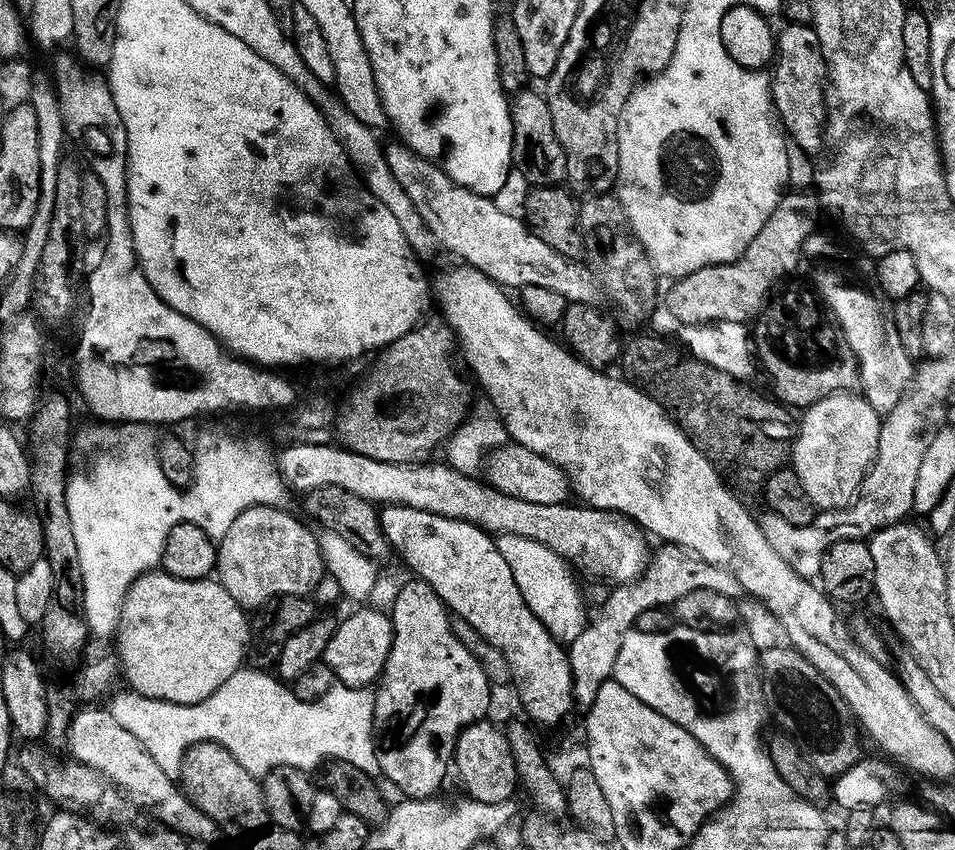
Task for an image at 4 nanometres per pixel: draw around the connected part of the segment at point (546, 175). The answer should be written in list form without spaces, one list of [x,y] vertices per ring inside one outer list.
[[[521,90],[511,97],[512,113],[512,163],[517,172],[533,187],[559,185],[566,177],[566,154],[558,134],[554,134],[554,118],[550,118],[550,106],[543,95]]]

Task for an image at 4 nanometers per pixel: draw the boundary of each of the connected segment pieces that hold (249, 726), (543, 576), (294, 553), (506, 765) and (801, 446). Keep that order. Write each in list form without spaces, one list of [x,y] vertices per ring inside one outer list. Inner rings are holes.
[[[242,666],[237,670],[234,674],[230,674],[230,678],[226,678],[226,682],[222,682],[222,686],[218,686],[218,690],[214,690],[214,694],[210,694],[210,698],[206,698],[202,702],[198,702],[197,704],[175,704],[174,702],[166,702],[165,700],[159,700],[158,698],[146,698],[142,694],[138,694],[137,692],[133,692],[131,690],[123,690],[124,692],[116,692],[113,691],[111,693],[112,701],[106,704],[108,712],[110,714],[114,714],[114,718],[117,722],[119,722],[125,730],[130,730],[130,734],[134,734],[134,738],[138,738],[138,742],[142,742],[142,746],[146,746],[146,754],[150,754],[150,758],[154,758],[154,762],[158,762],[158,766],[162,768],[166,772],[168,776],[173,778],[179,777],[180,775],[180,764],[184,761],[184,755],[186,754],[186,750],[190,746],[194,746],[198,742],[206,742],[209,740],[210,742],[214,742],[215,744],[220,744],[226,750],[230,750],[230,754],[234,754],[234,758],[238,758],[238,762],[242,762],[242,766],[245,770],[250,770],[250,774],[257,778],[263,778],[263,776],[268,773],[268,771],[272,768],[277,768],[278,766],[294,766],[295,768],[303,768],[305,770],[312,770],[315,769],[316,765],[320,763],[321,760],[325,759],[345,759],[348,762],[352,762],[354,766],[358,766],[359,770],[369,772],[371,774],[376,774],[380,772],[380,762],[378,759],[378,745],[374,739],[374,729],[372,727],[372,701],[374,699],[374,692],[371,687],[367,688],[347,688],[346,685],[336,682],[333,683],[332,688],[330,690],[326,690],[326,694],[322,694],[322,698],[318,698],[317,700],[300,700],[297,696],[292,693],[291,687],[287,683],[281,682],[275,675],[269,674],[264,670],[252,670],[252,673],[249,674],[247,672],[247,667]]]
[[[503,531],[497,535],[495,541],[502,558],[509,563],[511,574],[531,613],[557,640],[572,643],[574,638],[582,634],[582,630],[589,627],[590,618],[586,616],[584,598],[571,570],[571,563],[544,544],[514,532]]]
[[[256,504],[244,509],[234,522],[230,522],[230,530],[218,542],[216,550],[215,579],[245,610],[260,608],[267,600],[275,601],[284,596],[303,596],[326,576],[321,541],[307,528],[303,519],[291,516],[291,511],[270,504]]]
[[[477,720],[460,732],[453,752],[453,765],[471,799],[491,805],[513,799],[513,792],[518,788],[520,780],[513,752],[510,750],[507,733],[490,723],[490,720]]]
[[[852,390],[822,397],[809,405],[803,414],[804,421],[799,421],[792,446],[790,466],[798,478],[802,478],[802,486],[806,486],[806,494],[810,494],[817,509],[847,508],[859,496],[864,475],[876,463],[882,416],[862,395]]]

